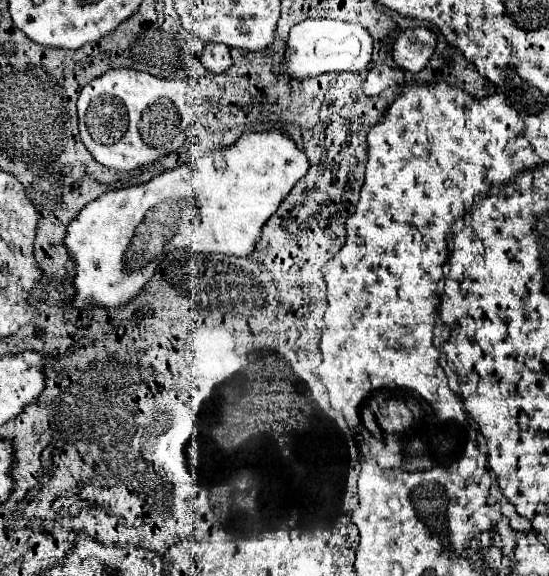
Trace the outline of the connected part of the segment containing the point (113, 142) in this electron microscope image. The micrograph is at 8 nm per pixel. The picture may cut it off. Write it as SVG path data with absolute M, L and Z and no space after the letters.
M128 67L110 69L82 89L78 97L78 117L80 117L82 143L94 155L94 159L116 171L132 171L142 165L154 163L160 157L178 151L178 147L182 147L184 133L188 125L194 121L192 87L182 79L160 79L146 71L136 71Z

